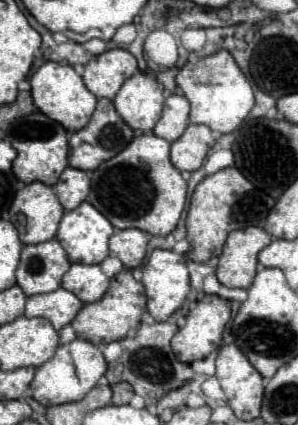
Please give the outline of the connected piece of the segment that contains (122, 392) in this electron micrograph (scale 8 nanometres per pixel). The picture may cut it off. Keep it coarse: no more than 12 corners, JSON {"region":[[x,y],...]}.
{"region":[[127,382],[113,386],[113,404],[129,404],[133,388]]}

